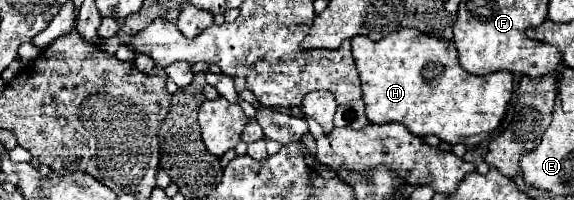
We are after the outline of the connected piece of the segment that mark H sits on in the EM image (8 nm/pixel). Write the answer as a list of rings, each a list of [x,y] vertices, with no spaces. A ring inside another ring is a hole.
[[[401,29],[375,43],[359,35],[351,39],[351,51],[361,79],[367,119],[375,125],[403,123],[417,137],[437,135],[451,145],[475,146],[482,134],[497,129],[513,93],[509,71],[475,77],[459,65],[451,41],[423,35],[417,29]]]

